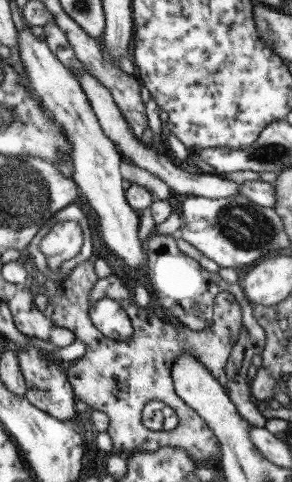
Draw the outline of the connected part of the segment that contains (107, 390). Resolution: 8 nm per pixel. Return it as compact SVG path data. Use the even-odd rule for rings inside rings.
M86 260L69 274L61 276L61 280L57 280L57 291L51 302L53 315L50 318L53 324L70 329L86 345L82 357L66 364L68 381L76 399L108 415L110 424L107 432L112 437L115 451L138 447L151 452L167 446L180 447L190 453L193 459L209 460L221 451L220 443L205 420L176 394L171 371L181 354L193 354L219 384L223 387L228 384L225 367L243 327L239 303L231 292L218 293L212 326L195 331L180 322L166 321L152 305L147 309L139 308L137 301L133 301L133 289L129 289L121 277L108 279L98 281L92 261ZM95 283L101 293L109 293L113 301L121 301L121 305L125 305L125 313L129 313L134 327L134 334L129 341L105 337L94 326L89 316L89 309L93 305L89 302L89 293ZM148 401L162 401L170 405L178 415L178 424L169 431L147 429L142 424L142 411Z

